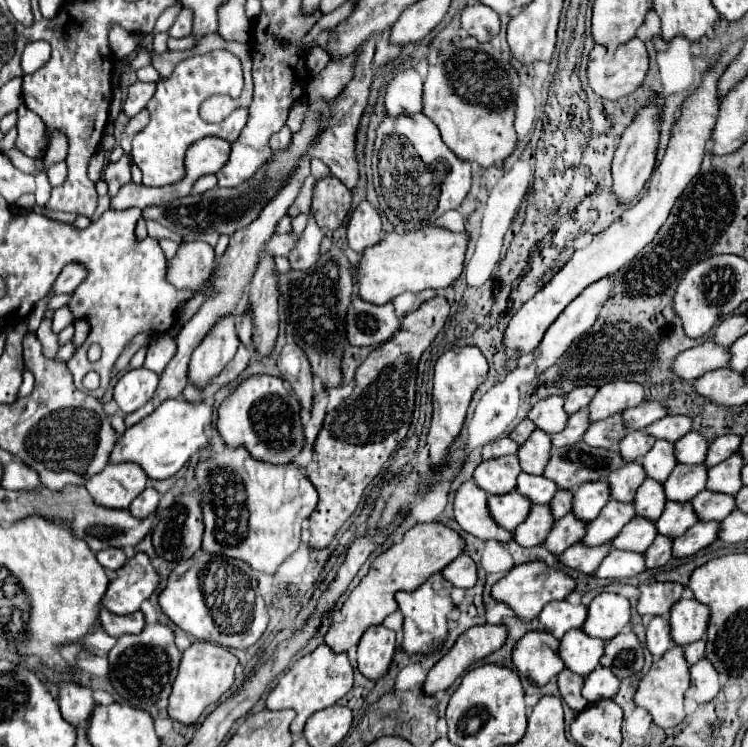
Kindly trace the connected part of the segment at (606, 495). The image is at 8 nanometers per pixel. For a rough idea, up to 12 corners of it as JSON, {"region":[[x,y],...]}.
{"region":[[606,481],[584,483],[574,491],[572,515],[596,519],[610,499]]}

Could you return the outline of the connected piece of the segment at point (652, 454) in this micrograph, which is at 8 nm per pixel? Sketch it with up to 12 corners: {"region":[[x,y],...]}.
{"region":[[656,441],[642,457],[646,477],[664,483],[676,467],[674,443]]}

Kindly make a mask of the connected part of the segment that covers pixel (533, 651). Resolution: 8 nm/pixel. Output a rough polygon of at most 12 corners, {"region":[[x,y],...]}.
{"region":[[528,631],[516,643],[518,673],[546,685],[564,669],[558,639]]}

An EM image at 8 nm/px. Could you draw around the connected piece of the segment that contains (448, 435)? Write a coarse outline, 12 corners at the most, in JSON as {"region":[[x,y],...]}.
{"region":[[474,345],[434,365],[430,461],[440,467],[488,361]]}

